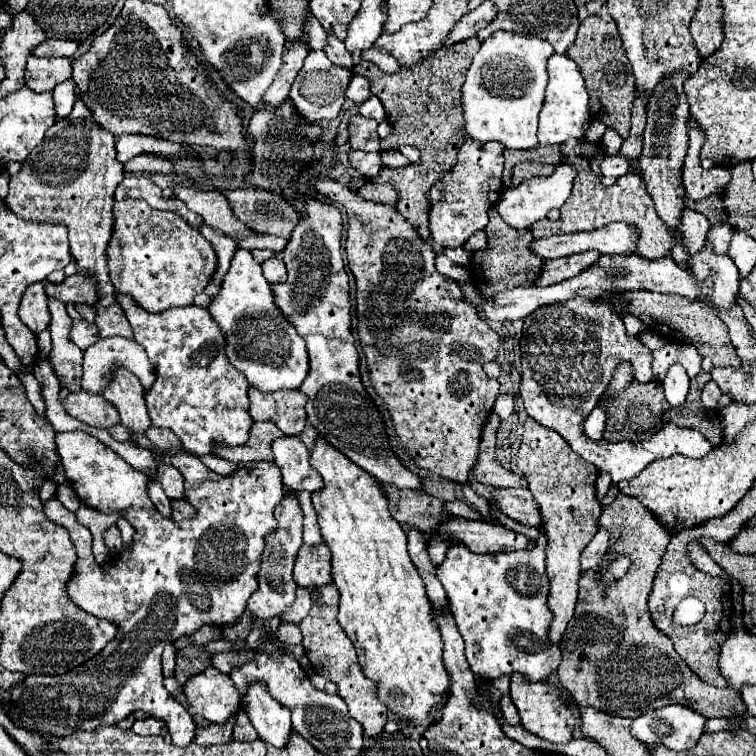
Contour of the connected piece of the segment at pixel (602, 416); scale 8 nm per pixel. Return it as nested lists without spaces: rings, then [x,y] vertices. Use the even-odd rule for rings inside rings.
[[[604,398],[604,400],[590,412],[590,416],[588,416],[586,422],[584,422],[584,432],[586,432],[586,436],[592,438],[592,440],[600,440],[600,438],[602,438],[604,424],[606,424],[606,400],[610,400],[610,398]]]

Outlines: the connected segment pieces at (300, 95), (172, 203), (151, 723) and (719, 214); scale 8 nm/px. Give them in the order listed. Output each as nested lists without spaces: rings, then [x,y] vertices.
[[[310,50],[302,70],[298,72],[298,76],[292,84],[288,98],[294,102],[298,114],[304,116],[306,120],[312,120],[312,122],[334,120],[340,114],[340,108],[344,104],[344,92],[348,88],[350,78],[352,78],[352,70],[334,66],[322,50]]]
[[[126,176],[116,192],[114,192],[114,198],[116,200],[124,200],[124,198],[142,198],[146,200],[152,208],[156,210],[170,210],[178,216],[182,216],[188,224],[194,224],[194,226],[202,226],[202,218],[198,218],[198,214],[194,214],[192,210],[188,210],[178,198],[164,198],[162,196],[162,190],[148,178],[144,176]]]
[[[144,718],[144,720],[136,720],[132,730],[136,734],[160,734],[164,736],[168,732],[166,724],[162,720],[156,720],[156,718]]]
[[[714,194],[714,196],[708,196],[708,200],[702,200],[702,202],[692,202],[692,200],[684,200],[688,208],[694,208],[702,214],[706,214],[714,224],[716,222],[726,222],[728,218],[728,212],[724,208],[724,202],[722,202],[722,196],[720,194]]]

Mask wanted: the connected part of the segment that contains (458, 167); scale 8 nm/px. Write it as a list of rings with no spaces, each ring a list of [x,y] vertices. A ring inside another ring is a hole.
[[[466,140],[460,146],[458,160],[450,172],[438,180],[428,196],[430,196],[430,232],[434,242],[442,248],[458,248],[464,246],[466,240],[476,232],[486,228],[488,210],[498,202],[502,194],[502,170],[504,170],[504,144],[498,142],[478,142]]]

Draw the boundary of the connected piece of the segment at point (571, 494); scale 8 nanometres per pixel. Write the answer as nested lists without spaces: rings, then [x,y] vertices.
[[[526,418],[522,446],[518,450],[516,462],[530,484],[530,492],[534,494],[534,500],[540,506],[544,520],[540,530],[548,534],[546,574],[550,578],[550,610],[554,612],[554,622],[550,626],[550,640],[558,642],[566,630],[568,620],[574,616],[578,580],[582,576],[580,554],[584,546],[598,532],[598,516],[602,512],[594,488],[598,478],[598,468],[582,460],[558,432],[540,426],[532,418]]]

